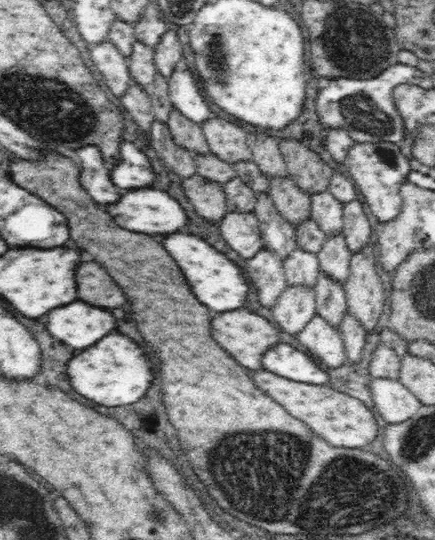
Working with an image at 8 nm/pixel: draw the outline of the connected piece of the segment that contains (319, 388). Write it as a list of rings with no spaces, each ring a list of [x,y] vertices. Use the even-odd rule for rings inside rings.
[[[268,369],[249,371],[249,376],[254,384],[268,396],[272,397],[278,404],[294,418],[304,420],[316,434],[320,434],[324,440],[328,440],[332,446],[348,446],[348,448],[360,448],[370,444],[376,436],[380,436],[381,429],[378,428],[380,418],[372,414],[362,400],[356,397],[338,392],[336,389],[326,385],[314,385],[297,383],[295,380],[278,376]]]

